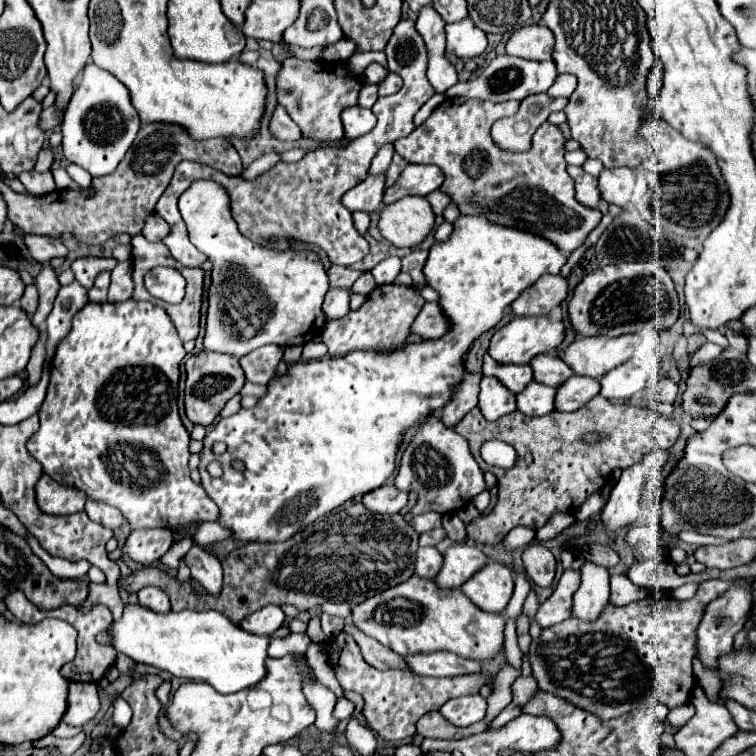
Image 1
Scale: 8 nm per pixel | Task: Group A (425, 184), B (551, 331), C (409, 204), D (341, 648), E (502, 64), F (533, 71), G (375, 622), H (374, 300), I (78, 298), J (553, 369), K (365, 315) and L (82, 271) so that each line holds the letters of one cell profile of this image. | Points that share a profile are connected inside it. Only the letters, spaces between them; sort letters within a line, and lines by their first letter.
A
B
C
D
E F
G
H K
I
J
L

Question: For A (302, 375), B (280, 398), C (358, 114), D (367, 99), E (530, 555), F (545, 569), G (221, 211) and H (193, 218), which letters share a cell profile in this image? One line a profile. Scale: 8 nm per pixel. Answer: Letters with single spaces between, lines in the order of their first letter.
A B
C
D
E F
G H

